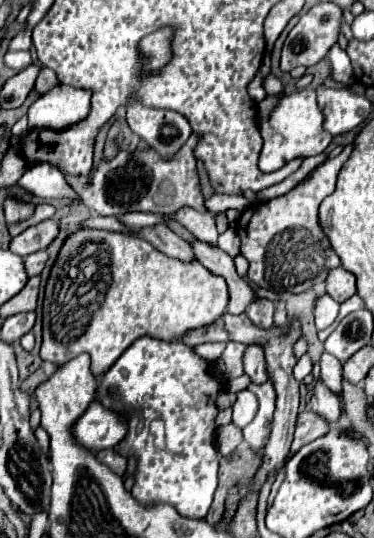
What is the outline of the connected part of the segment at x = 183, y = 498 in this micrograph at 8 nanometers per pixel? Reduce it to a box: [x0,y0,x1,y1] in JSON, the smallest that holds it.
[94,336,226,518]

